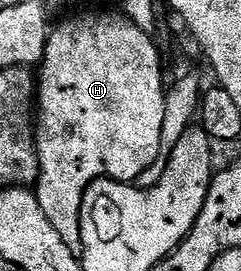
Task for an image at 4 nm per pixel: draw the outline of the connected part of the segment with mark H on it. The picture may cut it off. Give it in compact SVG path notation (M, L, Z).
M75 16L64 24L59 24L50 29L47 37L47 49L41 61L41 67L37 72L37 139L39 142L39 178L34 189L35 197L41 202L41 210L45 210L45 218L57 230L61 242L69 246L69 250L76 254L82 253L81 242L81 210L83 198L87 187L100 178L134 182L138 175L149 169L155 159L161 145L161 124L165 113L165 85L163 86L163 64L159 61L159 48L154 44L152 33L141 30L130 20L119 16Z

